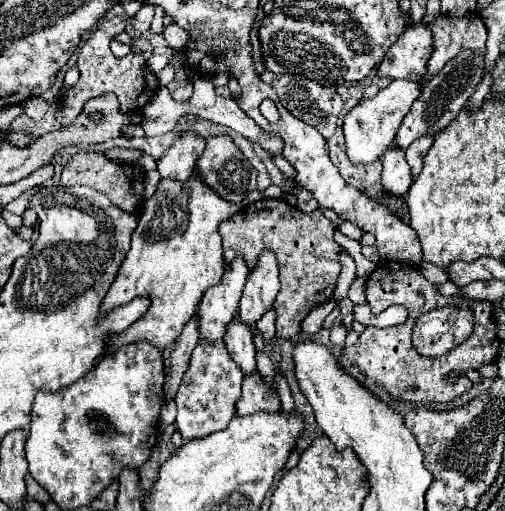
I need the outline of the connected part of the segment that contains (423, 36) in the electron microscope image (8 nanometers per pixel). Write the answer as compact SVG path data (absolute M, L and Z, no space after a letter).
M424 24L408 26L402 36L388 48L378 64L376 78L404 78L418 82L432 54L432 32Z

